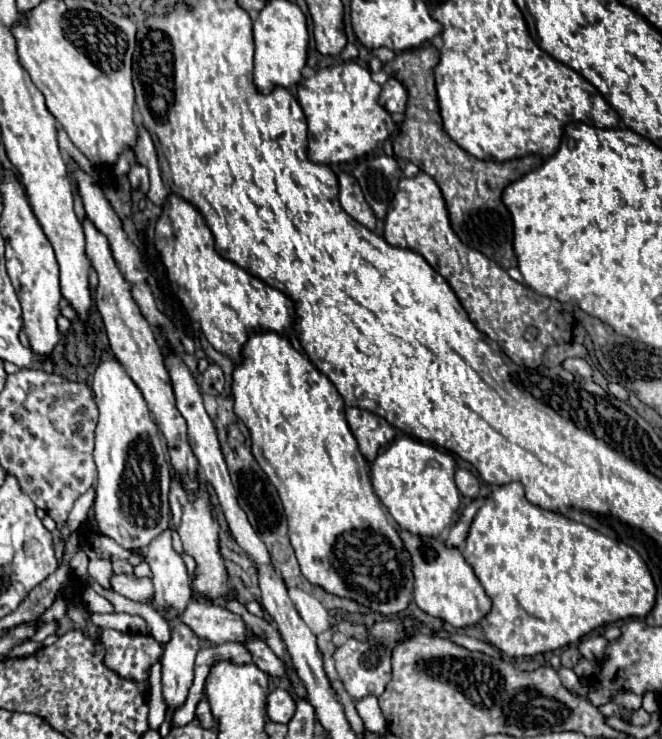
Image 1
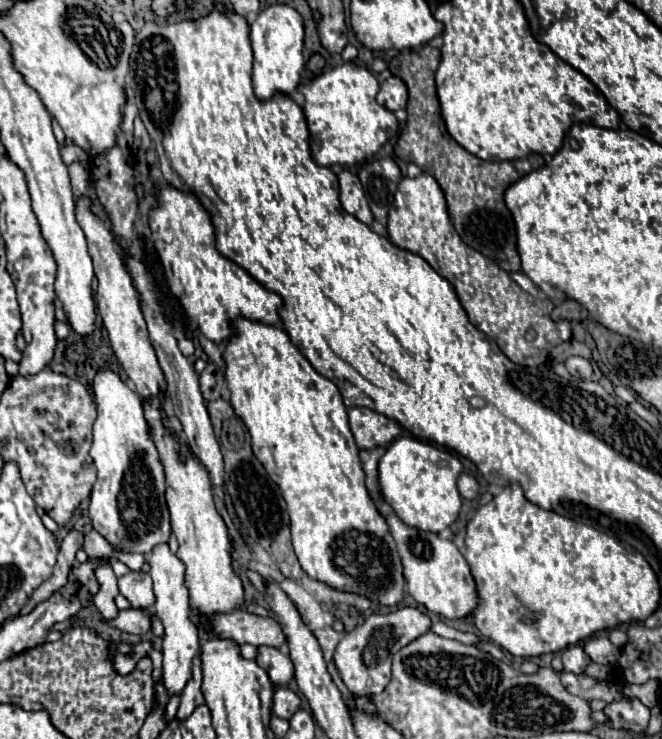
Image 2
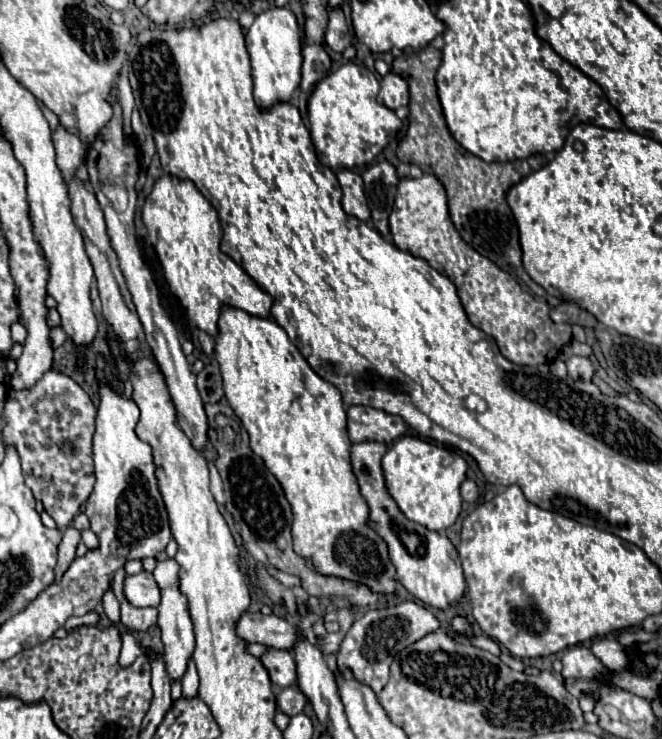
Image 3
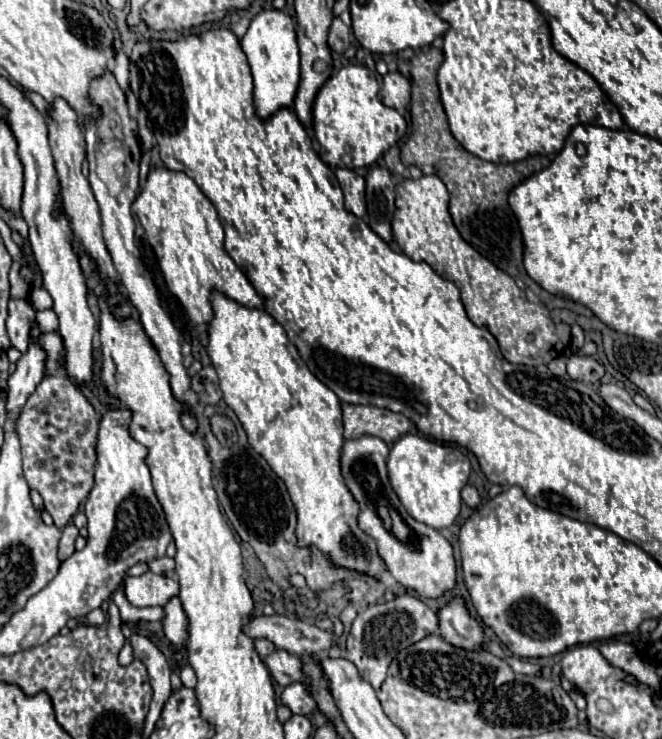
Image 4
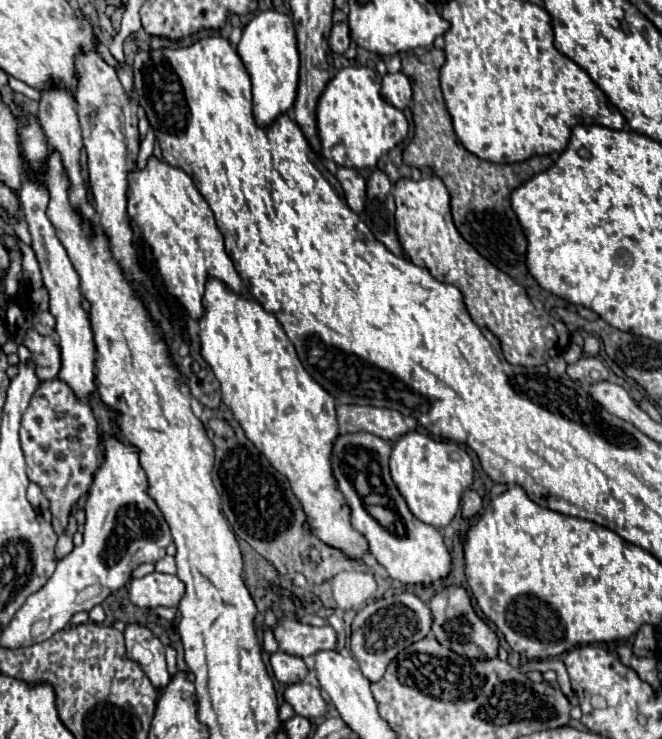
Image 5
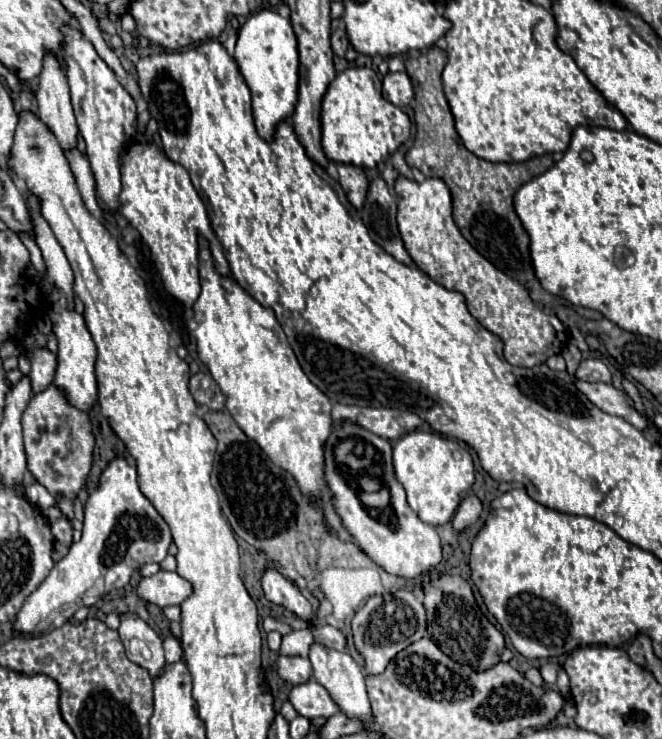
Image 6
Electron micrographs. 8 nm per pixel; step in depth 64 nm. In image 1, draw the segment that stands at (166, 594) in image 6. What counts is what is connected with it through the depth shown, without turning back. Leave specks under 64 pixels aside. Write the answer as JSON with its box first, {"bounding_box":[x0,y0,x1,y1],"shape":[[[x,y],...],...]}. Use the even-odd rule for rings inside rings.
{"bounding_box":[112,574,152,602],"shape":[[[118,574],[118,576],[112,576],[112,588],[118,594],[134,602],[152,600],[152,580],[150,578],[138,578],[134,574]]]}

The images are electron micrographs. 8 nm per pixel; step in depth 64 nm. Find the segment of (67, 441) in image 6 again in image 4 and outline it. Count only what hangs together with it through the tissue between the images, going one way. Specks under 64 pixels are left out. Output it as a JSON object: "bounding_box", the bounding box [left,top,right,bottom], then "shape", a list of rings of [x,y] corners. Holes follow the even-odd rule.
{"bounding_box":[18,374,98,528],"shape":[[[64,374],[46,376],[34,394],[28,398],[24,412],[18,418],[18,436],[22,444],[22,458],[24,458],[24,476],[30,488],[38,490],[44,498],[44,506],[54,518],[56,528],[64,528],[72,516],[78,512],[82,500],[86,500],[88,492],[92,490],[92,472],[96,466],[96,438],[98,438],[98,416],[92,404],[84,398],[84,394],[74,386],[74,382]]]}

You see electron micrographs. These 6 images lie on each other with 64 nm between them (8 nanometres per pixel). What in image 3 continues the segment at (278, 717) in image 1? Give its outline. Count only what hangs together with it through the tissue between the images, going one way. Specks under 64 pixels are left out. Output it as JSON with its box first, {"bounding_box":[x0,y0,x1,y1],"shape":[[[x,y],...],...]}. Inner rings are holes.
{"bounding_box":[278,684,308,716],"shape":[[[294,684],[294,686],[288,686],[280,692],[278,696],[278,708],[282,712],[286,712],[288,716],[294,716],[294,714],[300,714],[306,706],[308,698],[302,694],[302,690]]]}

